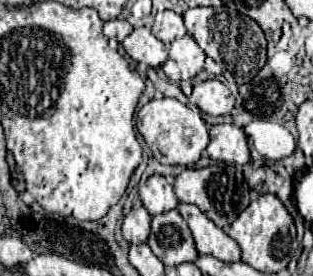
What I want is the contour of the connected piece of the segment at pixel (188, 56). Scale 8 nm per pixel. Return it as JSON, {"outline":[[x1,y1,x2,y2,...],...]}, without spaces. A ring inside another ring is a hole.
{"outline":[[185,34,183,38,177,38,169,44,169,58,161,66,161,70,169,80,181,82,195,78,203,70,203,62,203,50,195,44,195,40,189,34]]}

